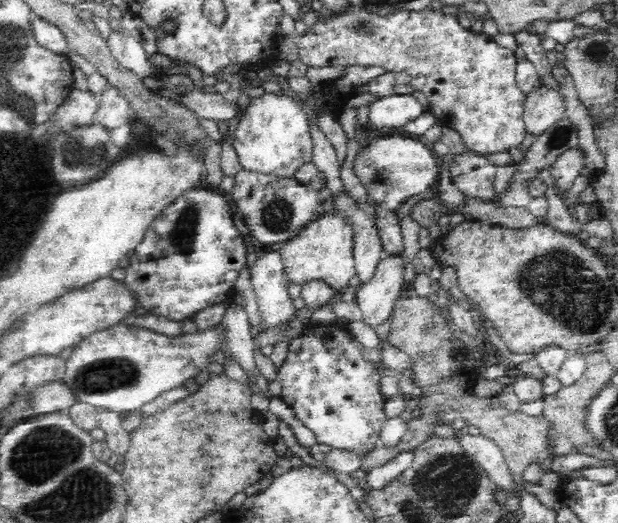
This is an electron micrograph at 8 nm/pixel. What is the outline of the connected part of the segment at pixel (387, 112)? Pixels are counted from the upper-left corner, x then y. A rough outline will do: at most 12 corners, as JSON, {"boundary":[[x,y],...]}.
{"boundary":[[413,94],[381,96],[369,108],[371,128],[399,129],[424,108]]}

